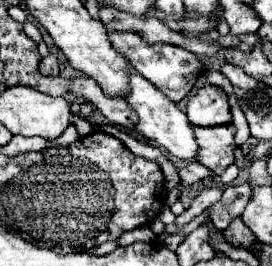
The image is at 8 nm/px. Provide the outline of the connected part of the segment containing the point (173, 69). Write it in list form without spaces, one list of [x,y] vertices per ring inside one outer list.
[[[105,24],[105,28],[107,28],[109,42],[113,44],[115,52],[119,52],[133,70],[137,70],[151,84],[161,88],[161,92],[165,92],[165,96],[169,96],[169,100],[179,102],[181,98],[185,98],[189,94],[189,90],[193,88],[193,84],[203,68],[195,54],[191,54],[185,48],[179,48],[175,44],[149,44],[137,32],[117,32],[113,26],[107,26],[107,24]]]

